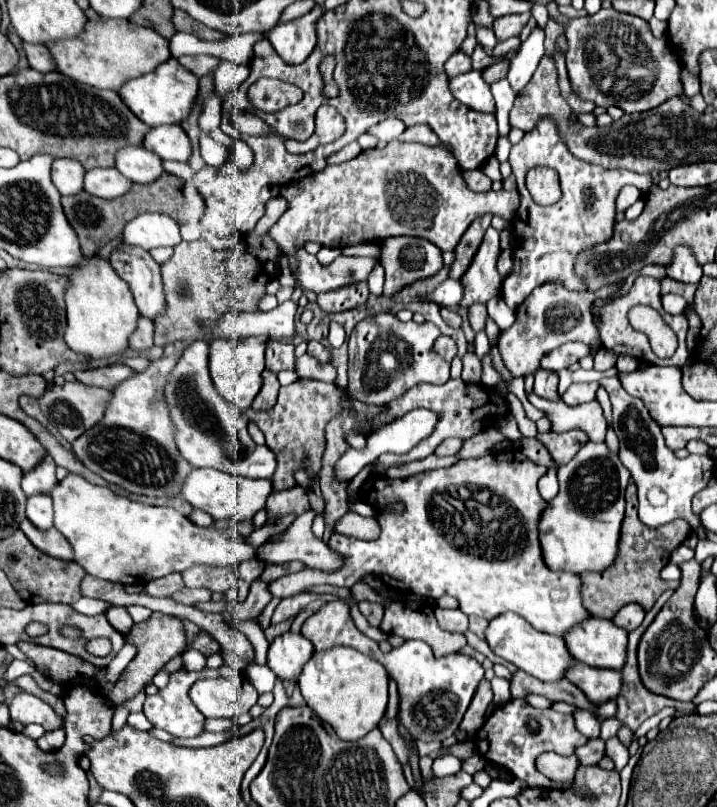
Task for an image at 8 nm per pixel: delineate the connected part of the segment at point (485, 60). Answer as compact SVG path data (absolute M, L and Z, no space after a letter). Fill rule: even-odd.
M478 43L478 45L476 45L476 49L474 49L474 53L472 53L472 69L484 69L484 67L488 67L488 65L494 65L503 60L508 60L508 58L504 56L498 59L490 55L486 55L484 47Z

